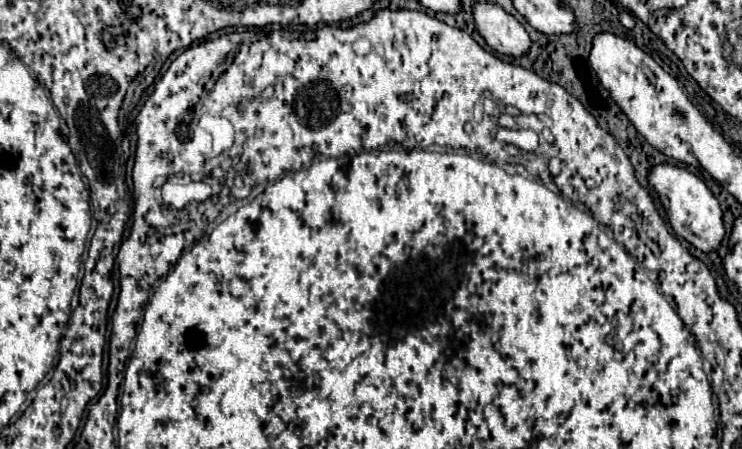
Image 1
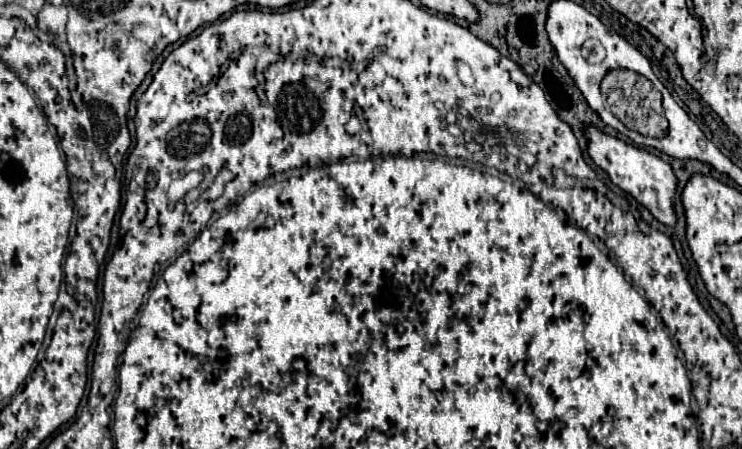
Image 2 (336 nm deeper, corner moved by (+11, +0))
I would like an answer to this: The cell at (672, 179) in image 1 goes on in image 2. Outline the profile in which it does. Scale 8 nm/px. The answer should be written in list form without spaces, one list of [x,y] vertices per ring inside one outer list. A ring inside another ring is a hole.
[[[585,127],[585,131],[589,137],[589,155],[609,175],[611,183],[621,187],[631,197],[635,197],[645,209],[651,211],[651,215],[659,223],[673,227],[677,223],[677,213],[675,213],[677,177],[673,173],[673,167],[655,153],[649,153],[625,141],[613,141],[611,135],[605,135],[593,127]]]

